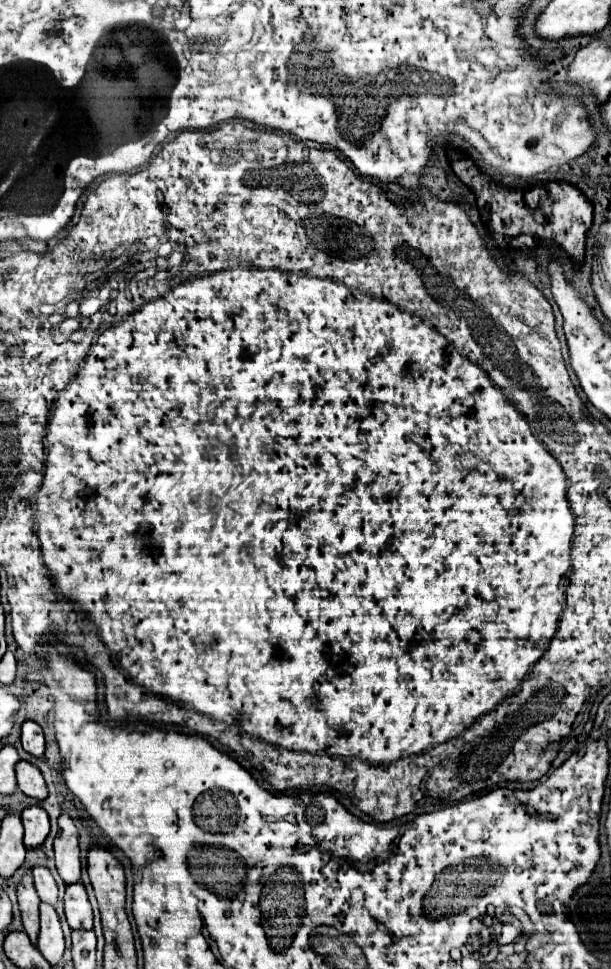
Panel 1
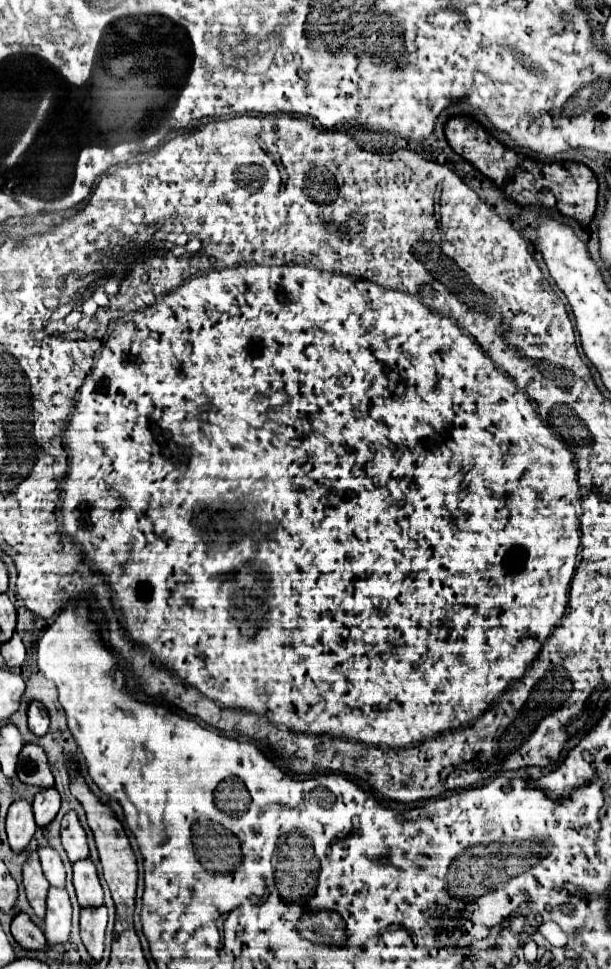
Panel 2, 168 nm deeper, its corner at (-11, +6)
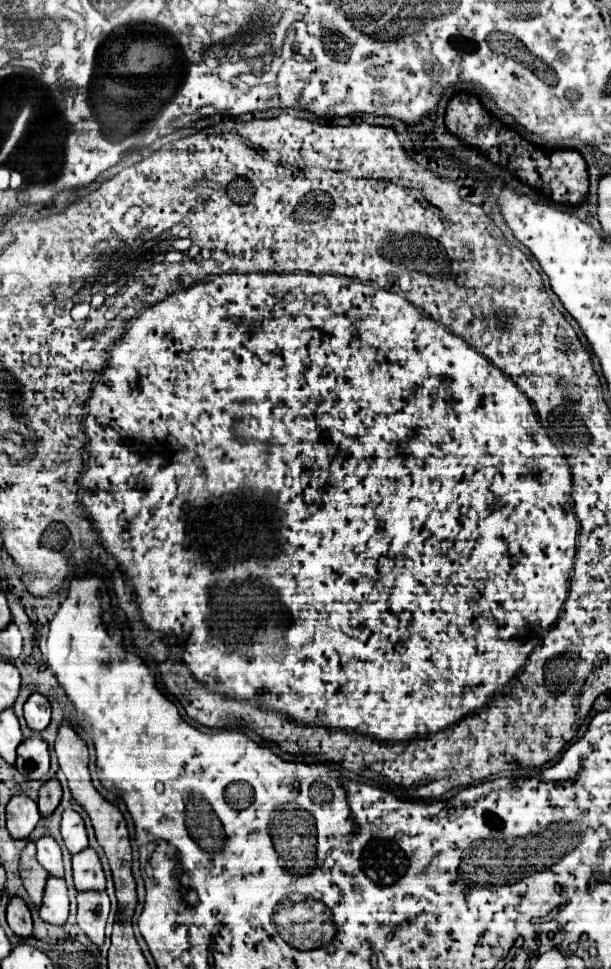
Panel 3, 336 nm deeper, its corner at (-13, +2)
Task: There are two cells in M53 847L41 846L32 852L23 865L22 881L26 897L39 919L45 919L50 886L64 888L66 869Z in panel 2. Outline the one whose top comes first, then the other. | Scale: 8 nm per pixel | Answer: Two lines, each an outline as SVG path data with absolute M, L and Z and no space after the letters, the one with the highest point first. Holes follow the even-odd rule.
M41 846L36 851L39 858L43 858L46 878L50 886L64 888L66 884L66 869L59 853L53 847Z
M32 852L23 865L22 881L26 897L39 919L45 919L46 901L50 885L46 878L43 858Z

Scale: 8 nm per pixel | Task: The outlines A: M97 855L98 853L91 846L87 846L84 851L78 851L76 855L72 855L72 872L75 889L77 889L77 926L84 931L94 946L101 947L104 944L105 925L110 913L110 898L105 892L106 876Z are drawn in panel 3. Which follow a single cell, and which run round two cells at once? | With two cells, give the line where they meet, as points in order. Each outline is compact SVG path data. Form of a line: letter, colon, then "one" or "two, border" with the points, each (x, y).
A: two, border (104, 891), (91, 889), (79, 890), (77, 892)

